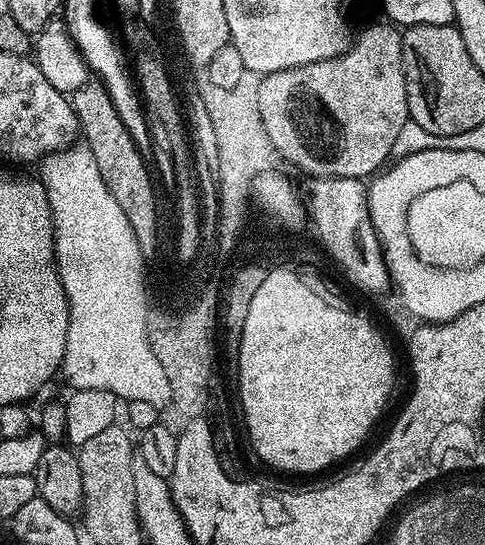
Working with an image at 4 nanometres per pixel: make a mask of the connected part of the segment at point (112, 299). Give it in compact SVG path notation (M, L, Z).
M74 144L57 154L49 154L42 158L39 169L41 169L39 181L45 185L47 200L53 217L53 256L57 264L57 274L61 277L61 283L69 301L69 327L67 328L63 375L65 374L66 380L73 385L71 387L74 391L102 389L104 392L113 393L118 400L124 400L125 402L145 398L145 402L151 404L149 398L157 398L157 394L164 394L168 400L171 396L171 384L167 384L167 372L161 374L161 366L157 366L158 358L153 358L149 333L147 332L147 320L151 309L151 303L145 299L145 262L147 262L147 258L139 248L139 240L135 240L135 232L131 228L131 224L127 224L127 216L123 216L123 208L119 208L115 196L111 196L107 184L103 184L103 176L99 176L99 164L95 164L95 156L91 156L88 146Z

